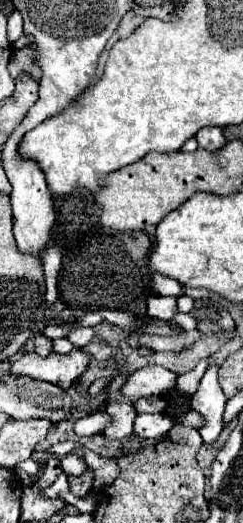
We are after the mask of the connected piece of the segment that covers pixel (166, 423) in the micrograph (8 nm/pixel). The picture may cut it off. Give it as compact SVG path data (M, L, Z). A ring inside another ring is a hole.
M138 414L134 420L134 434L140 438L162 438L174 426L172 416L168 414Z

